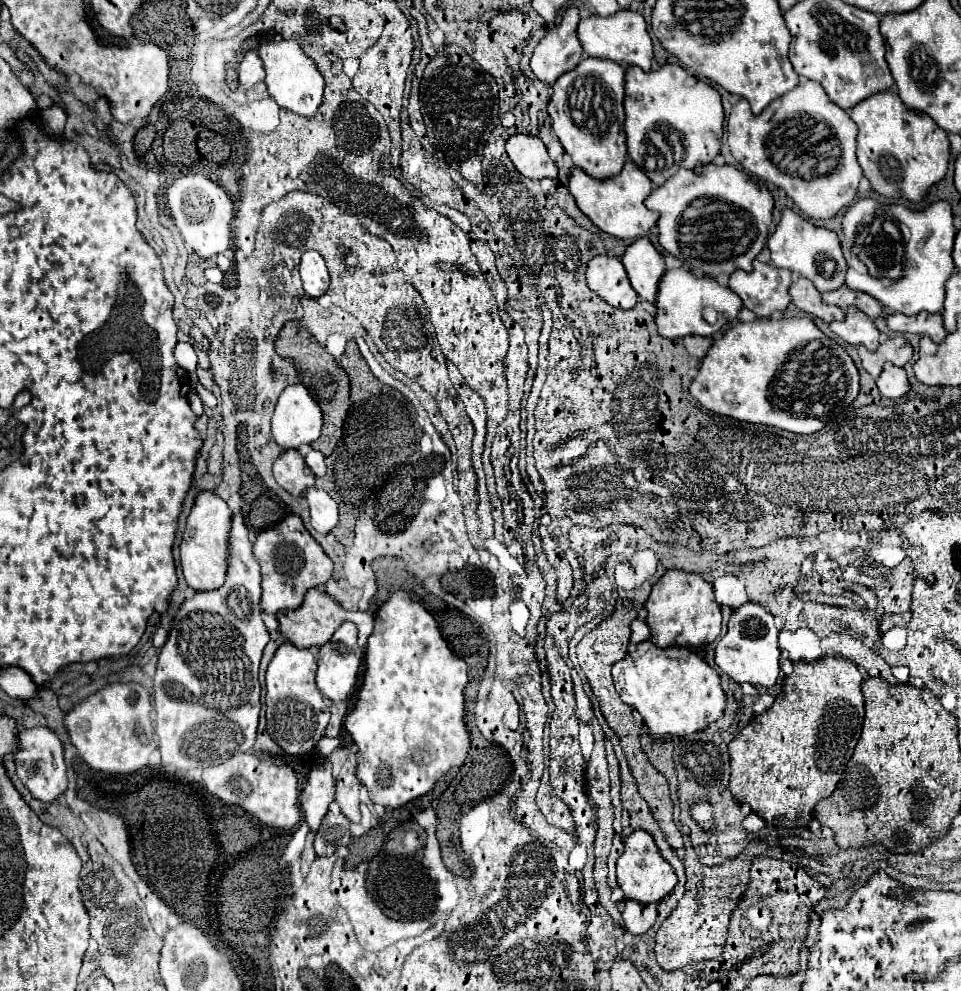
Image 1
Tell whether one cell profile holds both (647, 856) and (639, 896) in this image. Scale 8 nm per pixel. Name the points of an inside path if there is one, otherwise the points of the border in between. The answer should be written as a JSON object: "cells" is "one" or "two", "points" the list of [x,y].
{"cells":"one","points":[[653,870]]}

